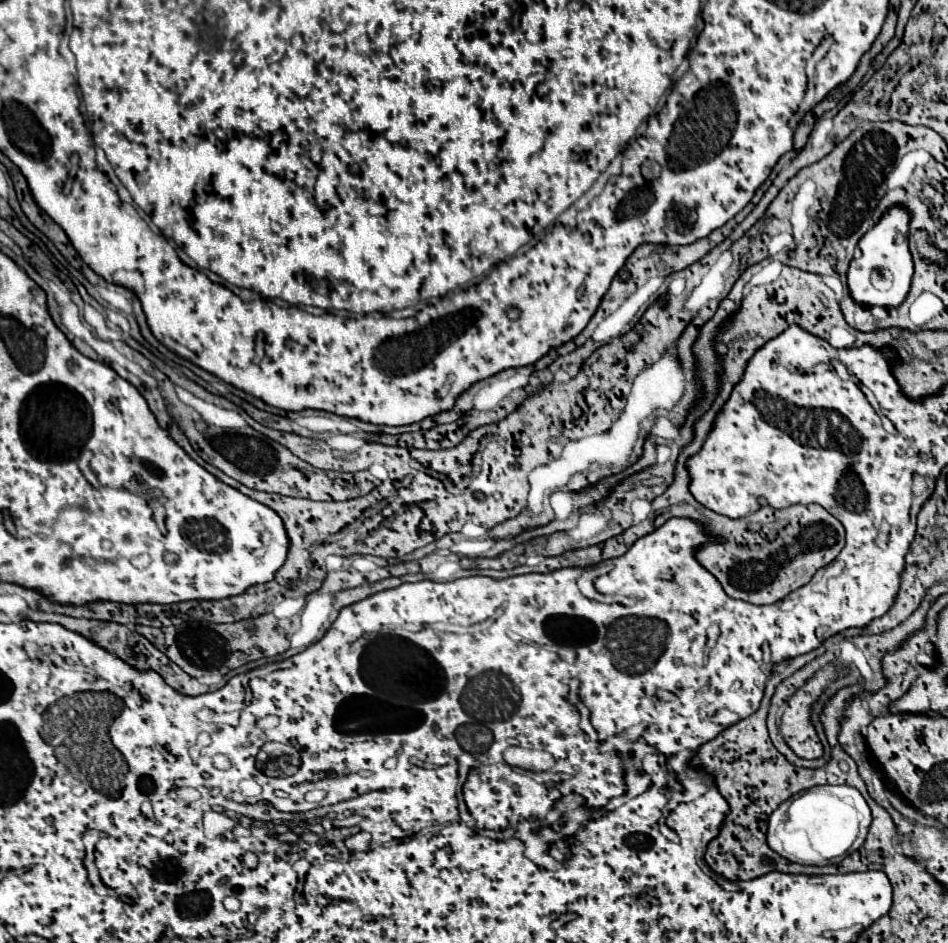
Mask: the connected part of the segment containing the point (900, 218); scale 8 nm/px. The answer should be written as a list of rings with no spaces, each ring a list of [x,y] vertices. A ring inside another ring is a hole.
[[[892,204],[882,218],[870,228],[860,240],[858,240],[858,254],[854,254],[848,270],[848,288],[852,298],[862,304],[862,306],[884,306],[884,308],[896,308],[904,302],[914,264],[912,264],[912,254],[908,250],[908,230],[910,230],[910,220],[912,214],[906,206],[902,204]],[[876,274],[890,274],[886,284],[874,284]]]

